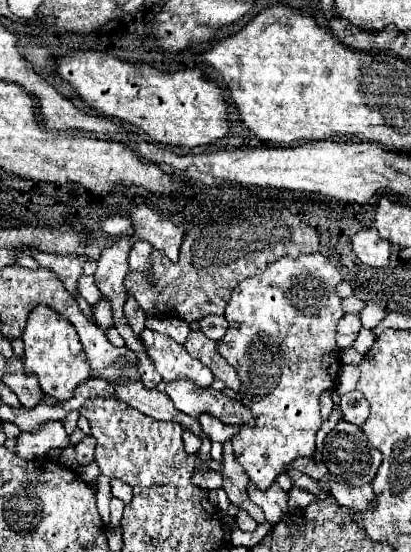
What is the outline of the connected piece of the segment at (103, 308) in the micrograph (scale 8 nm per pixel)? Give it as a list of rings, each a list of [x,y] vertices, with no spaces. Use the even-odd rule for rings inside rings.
[[[102,295],[102,297],[98,299],[98,303],[94,305],[94,315],[96,315],[96,321],[98,321],[100,329],[106,331],[108,327],[114,325],[114,319],[110,317],[110,301],[108,301],[106,295]]]

